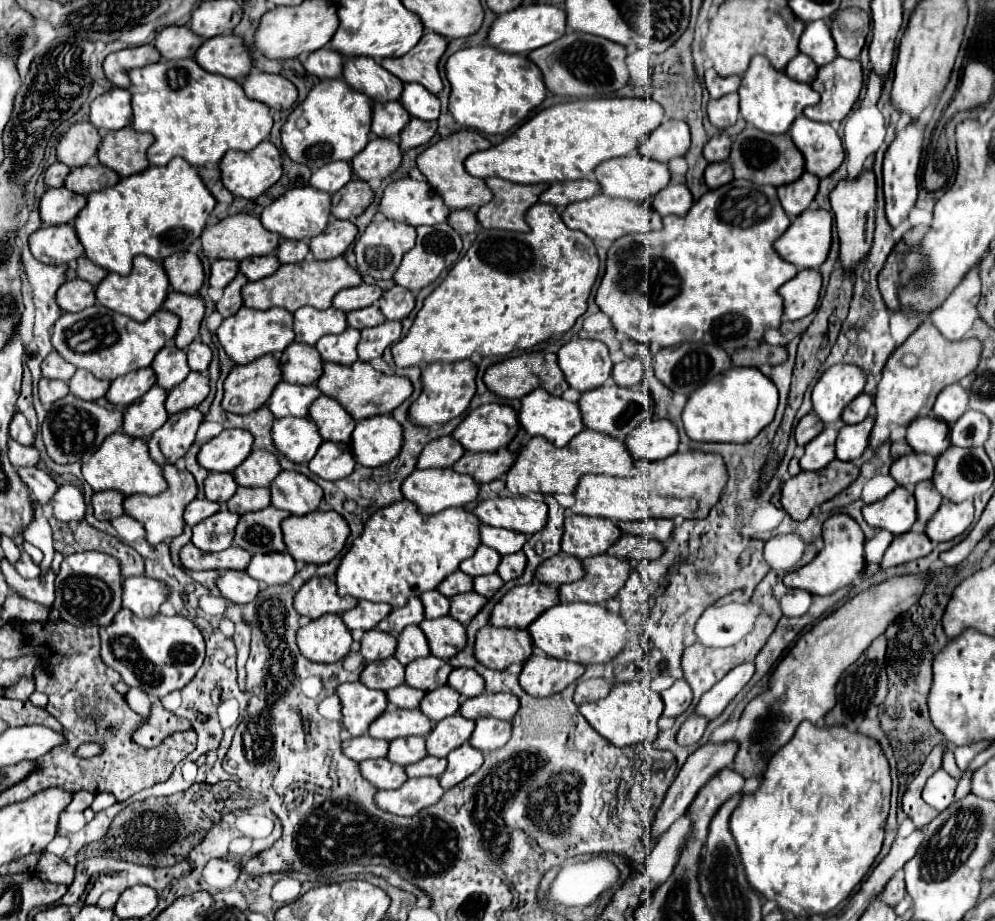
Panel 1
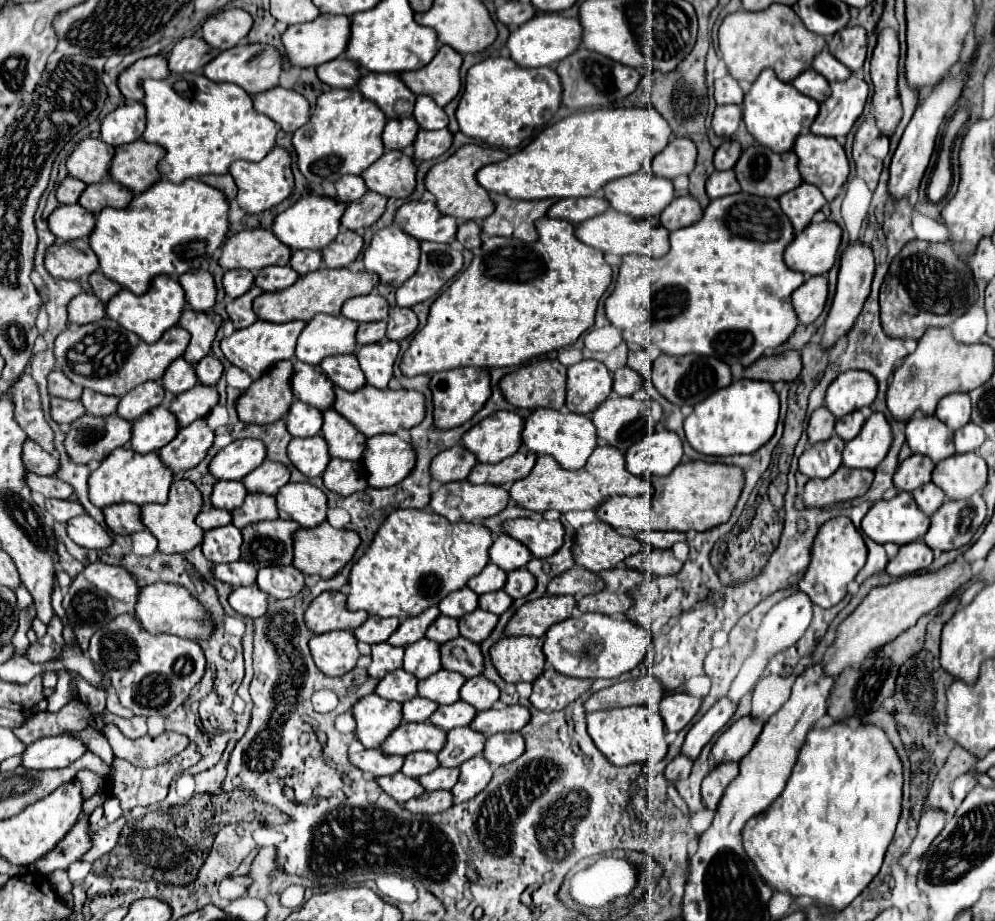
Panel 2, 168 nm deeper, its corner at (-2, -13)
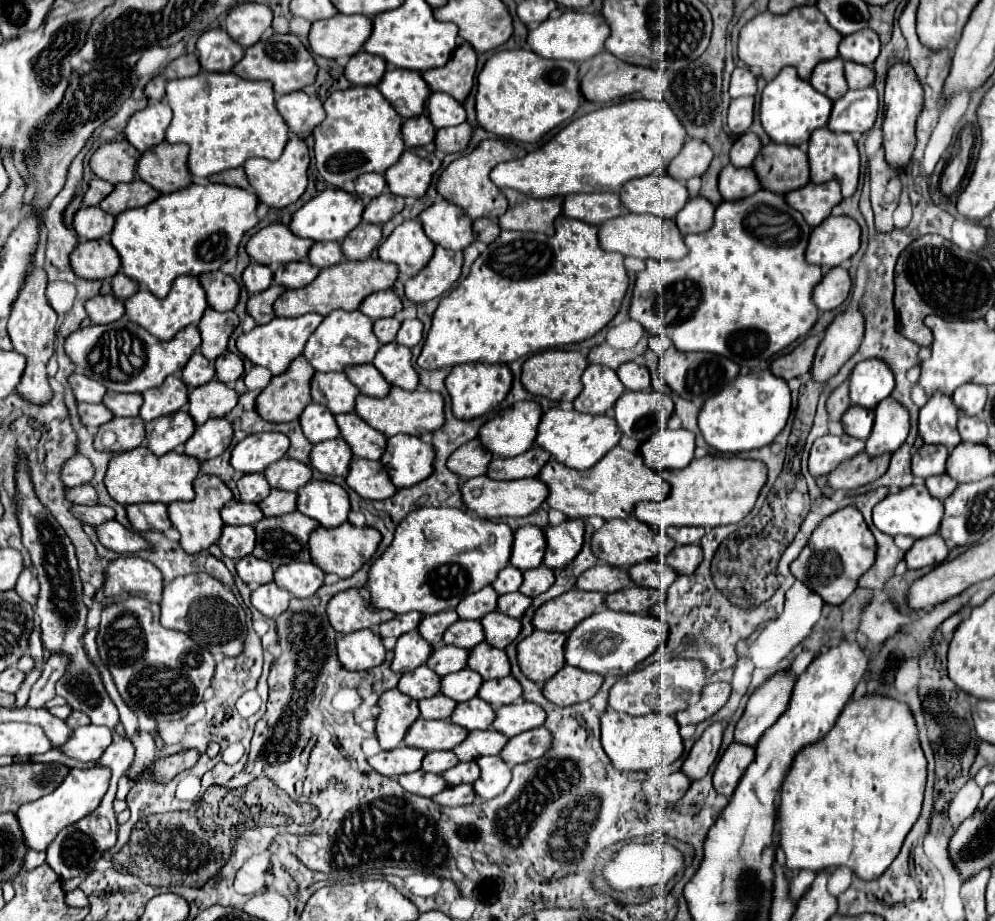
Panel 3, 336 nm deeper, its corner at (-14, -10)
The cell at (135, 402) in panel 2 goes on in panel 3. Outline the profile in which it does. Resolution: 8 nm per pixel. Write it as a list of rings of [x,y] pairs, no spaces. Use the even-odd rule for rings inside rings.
[[[170,375],[164,379],[160,387],[144,391],[142,397],[144,397],[144,403],[140,407],[140,417],[144,421],[152,421],[162,415],[180,411],[184,403],[188,403],[188,387],[182,383],[182,379],[178,379],[176,375]]]

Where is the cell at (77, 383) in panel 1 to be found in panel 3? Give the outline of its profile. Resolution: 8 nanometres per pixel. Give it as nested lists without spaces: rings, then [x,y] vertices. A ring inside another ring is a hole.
[[[108,391],[102,401],[116,417],[136,417],[142,405],[140,393],[112,393]]]

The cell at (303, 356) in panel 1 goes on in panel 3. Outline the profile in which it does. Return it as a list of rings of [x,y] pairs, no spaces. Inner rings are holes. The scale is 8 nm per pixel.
[[[316,373],[312,377],[312,399],[336,413],[354,411],[354,397],[358,389],[348,381],[346,373]]]

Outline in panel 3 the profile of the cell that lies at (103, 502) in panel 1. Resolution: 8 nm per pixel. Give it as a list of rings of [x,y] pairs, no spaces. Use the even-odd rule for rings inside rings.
[[[136,503],[126,507],[128,521],[134,531],[166,531],[170,529],[170,519],[166,515],[164,503]]]

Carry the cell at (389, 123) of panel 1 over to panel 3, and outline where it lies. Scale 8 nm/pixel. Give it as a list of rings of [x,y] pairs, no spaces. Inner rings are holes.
[[[428,115],[406,119],[402,125],[402,139],[404,139],[406,147],[426,145],[426,143],[434,141],[434,135],[436,135],[436,129],[432,127]]]

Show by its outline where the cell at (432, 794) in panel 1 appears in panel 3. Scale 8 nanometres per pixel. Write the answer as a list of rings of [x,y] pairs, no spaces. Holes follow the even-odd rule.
[[[456,785],[456,787],[446,787],[438,795],[432,797],[434,803],[444,805],[444,807],[460,807],[468,805],[476,799],[476,793],[472,791],[472,785]]]

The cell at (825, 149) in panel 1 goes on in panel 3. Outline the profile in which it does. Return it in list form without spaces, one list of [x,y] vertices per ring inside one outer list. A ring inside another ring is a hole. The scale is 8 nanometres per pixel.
[[[816,129],[808,145],[810,177],[814,183],[838,181],[842,197],[850,197],[858,187],[860,155],[850,133]]]

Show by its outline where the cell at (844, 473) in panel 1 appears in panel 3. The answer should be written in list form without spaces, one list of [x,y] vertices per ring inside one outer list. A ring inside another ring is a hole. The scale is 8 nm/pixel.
[[[860,453],[852,457],[848,463],[842,463],[836,471],[828,475],[828,485],[832,489],[858,489],[876,481],[888,469],[890,455],[880,455],[876,459],[868,459],[868,455]]]

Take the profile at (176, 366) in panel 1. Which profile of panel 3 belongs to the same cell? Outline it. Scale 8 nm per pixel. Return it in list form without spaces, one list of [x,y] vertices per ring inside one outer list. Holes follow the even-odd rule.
[[[198,351],[190,357],[190,361],[186,363],[186,367],[182,369],[182,381],[186,383],[188,389],[200,387],[200,385],[212,381],[214,375],[216,375],[214,363],[208,361],[204,355],[200,355]]]

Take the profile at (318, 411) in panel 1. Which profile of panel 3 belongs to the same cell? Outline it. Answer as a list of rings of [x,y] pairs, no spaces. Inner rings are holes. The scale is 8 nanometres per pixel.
[[[340,413],[336,415],[336,423],[340,427],[340,437],[350,445],[356,457],[372,461],[380,459],[386,447],[386,437],[380,431],[372,429],[356,413]]]

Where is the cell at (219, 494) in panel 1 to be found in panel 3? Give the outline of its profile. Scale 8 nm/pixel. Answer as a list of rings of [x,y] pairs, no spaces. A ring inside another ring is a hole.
[[[250,473],[238,479],[238,493],[242,503],[260,503],[268,493],[270,485],[262,473]]]

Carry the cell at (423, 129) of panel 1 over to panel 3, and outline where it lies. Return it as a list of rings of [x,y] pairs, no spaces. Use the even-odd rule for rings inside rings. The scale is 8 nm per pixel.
[[[460,123],[456,127],[446,127],[436,131],[436,149],[442,153],[458,153],[466,149],[472,135],[472,127],[468,123]]]

